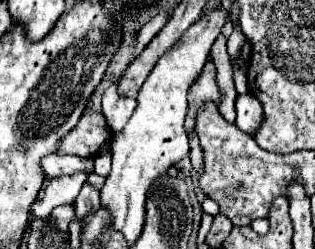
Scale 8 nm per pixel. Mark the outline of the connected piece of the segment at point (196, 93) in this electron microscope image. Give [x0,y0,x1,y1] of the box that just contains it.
[186,61,220,131]

